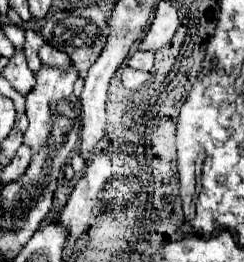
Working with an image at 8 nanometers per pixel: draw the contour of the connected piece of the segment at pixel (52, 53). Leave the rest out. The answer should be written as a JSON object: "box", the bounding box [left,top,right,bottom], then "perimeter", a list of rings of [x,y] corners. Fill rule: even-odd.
{"box":[38,44,72,66],"perimeter":[[[42,44],[38,56],[40,56],[40,60],[42,60],[44,64],[48,64],[48,66],[68,66],[68,64],[72,64],[70,58],[68,58],[64,52],[60,52],[58,48],[54,48],[54,46],[50,46],[50,44]]]}

